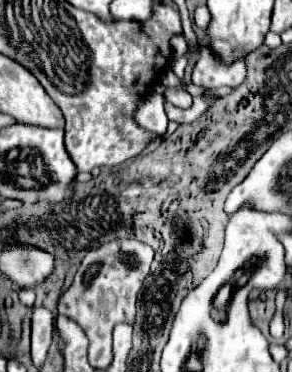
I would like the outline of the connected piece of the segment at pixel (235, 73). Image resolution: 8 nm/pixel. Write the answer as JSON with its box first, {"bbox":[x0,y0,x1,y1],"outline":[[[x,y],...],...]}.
{"bbox":[192,46,246,90],"outline":[[[206,46],[202,48],[202,56],[196,64],[196,70],[192,70],[192,82],[196,86],[202,86],[204,90],[212,90],[212,88],[220,88],[220,86],[238,88],[244,78],[246,78],[244,60],[224,66],[218,60],[214,60],[212,50]]]}

